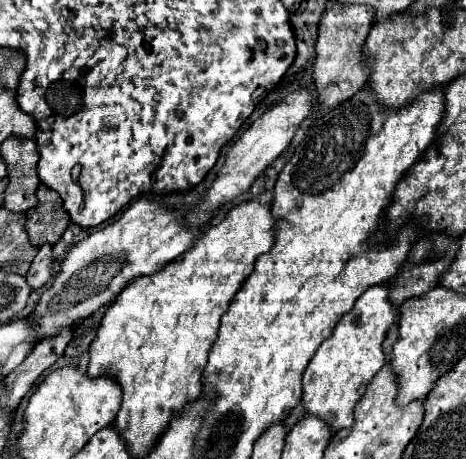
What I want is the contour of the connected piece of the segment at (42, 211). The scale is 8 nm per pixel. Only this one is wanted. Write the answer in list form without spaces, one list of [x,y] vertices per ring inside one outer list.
[[[40,185],[38,187],[36,197],[38,197],[38,205],[26,213],[26,233],[28,233],[30,243],[34,247],[42,247],[44,243],[54,245],[62,237],[62,233],[66,231],[66,227],[70,225],[70,217],[68,217],[68,213],[62,207],[60,195],[56,195],[56,191],[48,189],[46,185]]]

